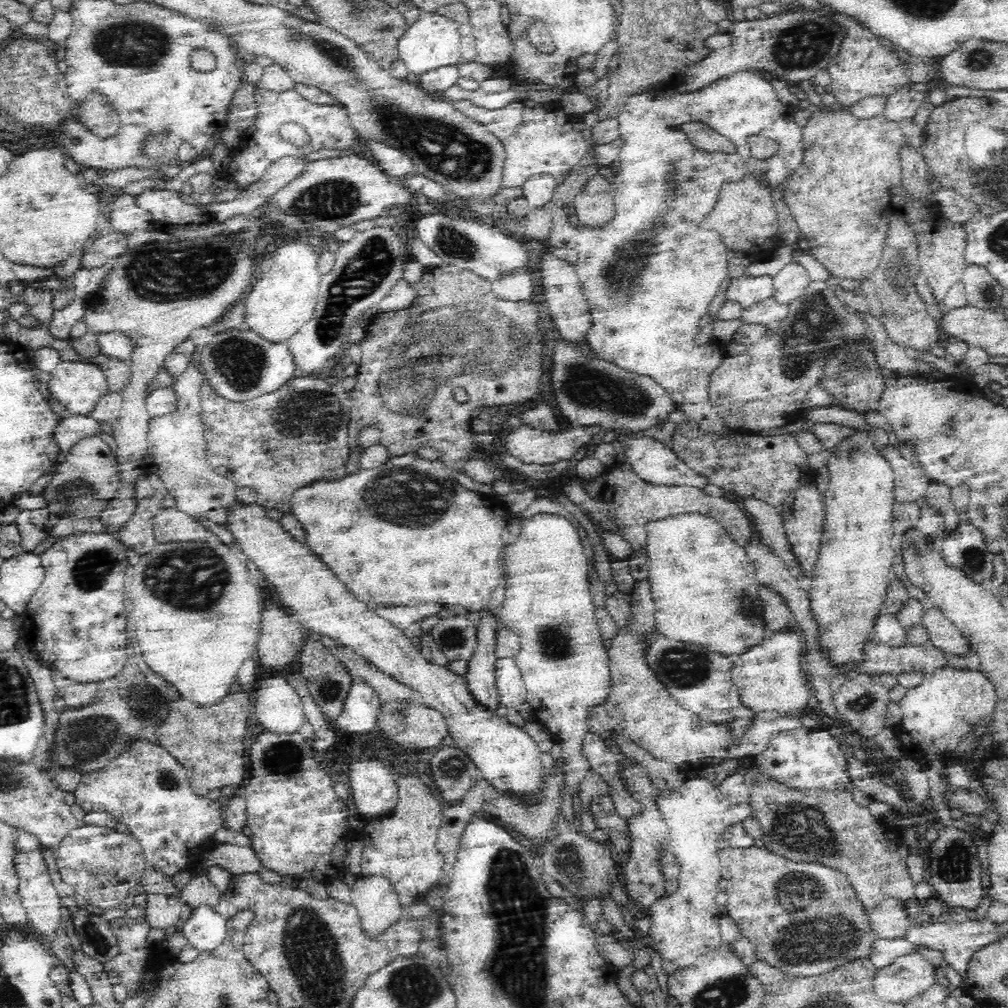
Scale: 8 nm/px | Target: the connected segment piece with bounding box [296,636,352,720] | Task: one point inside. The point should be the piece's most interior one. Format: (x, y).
(328, 680)

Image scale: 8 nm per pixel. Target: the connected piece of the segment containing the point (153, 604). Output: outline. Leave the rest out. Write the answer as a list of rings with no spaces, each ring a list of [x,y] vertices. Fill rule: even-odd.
[[[215,537],[204,540],[171,540],[166,542],[157,542],[149,553],[140,556],[140,561],[136,564],[134,584],[132,584],[132,606],[134,606],[134,614],[136,614],[136,636],[138,636],[138,646],[140,652],[144,656],[144,661],[148,662],[148,666],[152,667],[154,672],[164,676],[168,682],[174,684],[181,696],[185,700],[202,704],[203,706],[218,703],[222,696],[230,693],[230,687],[234,686],[235,678],[239,672],[241,664],[246,657],[255,650],[255,646],[261,634],[264,595],[258,594],[255,583],[250,582],[249,570],[245,565],[245,560],[240,552],[240,548],[235,543],[224,544]],[[154,632],[162,632],[162,636],[170,636],[170,638],[156,638]]]

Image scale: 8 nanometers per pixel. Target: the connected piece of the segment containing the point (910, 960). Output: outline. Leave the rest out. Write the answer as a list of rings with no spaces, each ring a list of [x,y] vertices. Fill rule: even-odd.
[[[914,950],[902,953],[874,973],[876,996],[886,1002],[907,1003],[934,981],[936,966]]]

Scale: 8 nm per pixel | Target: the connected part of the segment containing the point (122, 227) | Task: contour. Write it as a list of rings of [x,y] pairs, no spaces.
[[[122,192],[110,206],[112,230],[118,232],[147,228],[151,222],[150,213],[138,205],[138,195]]]

